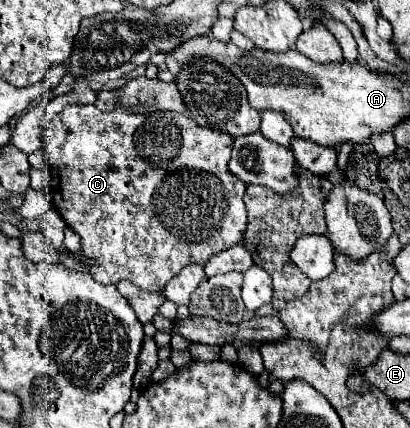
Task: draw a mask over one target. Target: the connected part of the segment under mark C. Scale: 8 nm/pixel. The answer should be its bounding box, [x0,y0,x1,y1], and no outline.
[45,104,247,294]

